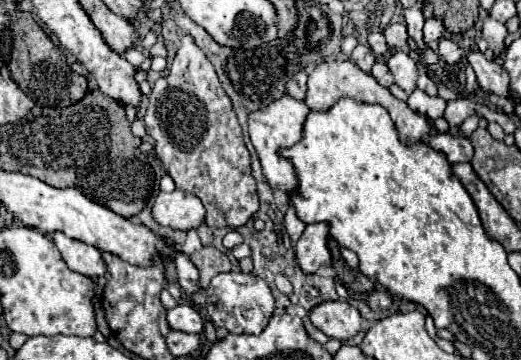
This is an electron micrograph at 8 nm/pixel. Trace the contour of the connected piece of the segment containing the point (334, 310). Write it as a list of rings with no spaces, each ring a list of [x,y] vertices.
[[[325,301],[309,311],[313,327],[321,329],[331,339],[349,339],[363,329],[363,319],[359,311],[347,301]]]

